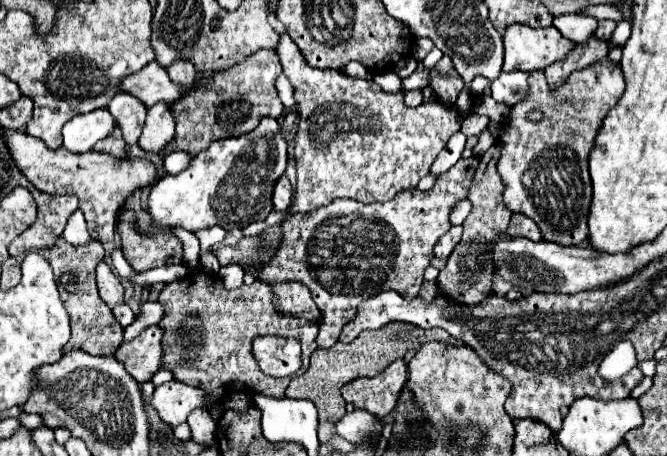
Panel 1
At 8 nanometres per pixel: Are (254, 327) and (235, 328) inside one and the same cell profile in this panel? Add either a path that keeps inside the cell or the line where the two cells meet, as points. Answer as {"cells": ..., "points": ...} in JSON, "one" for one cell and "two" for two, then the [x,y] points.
{"cells":"one","points":[[242,333]]}

